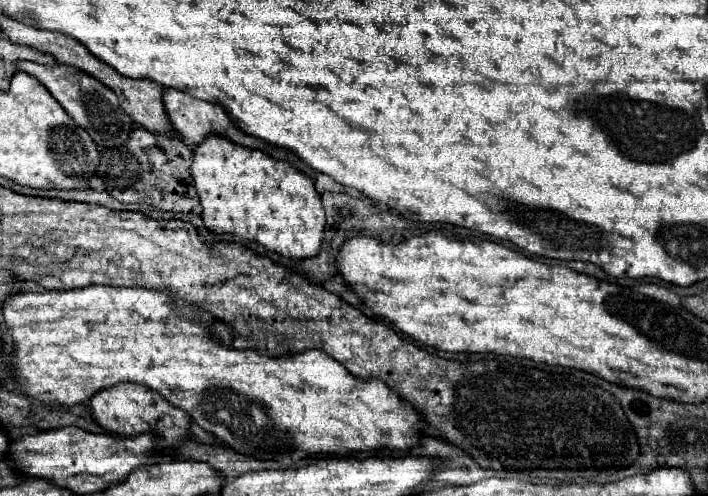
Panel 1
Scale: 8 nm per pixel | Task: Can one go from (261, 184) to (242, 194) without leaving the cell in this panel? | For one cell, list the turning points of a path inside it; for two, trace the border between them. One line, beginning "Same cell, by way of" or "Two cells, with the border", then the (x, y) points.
Same cell, by way of (244, 180)

